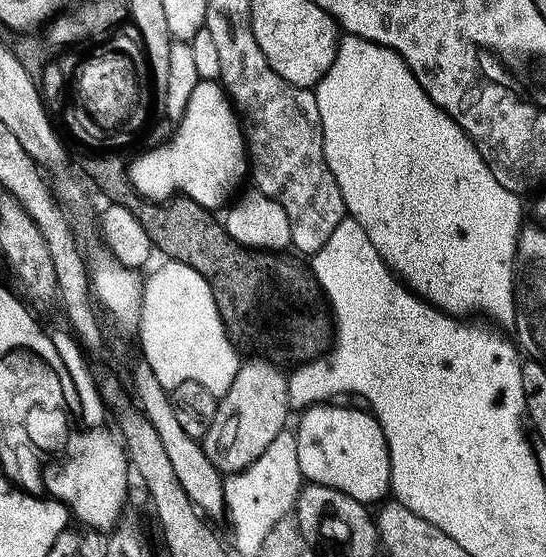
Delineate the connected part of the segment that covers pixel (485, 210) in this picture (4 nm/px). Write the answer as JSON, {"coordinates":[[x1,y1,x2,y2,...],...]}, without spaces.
{"coordinates":[[346,34,339,41,334,62,328,68,326,75,319,80,314,95,316,104,320,108,324,156,332,176,336,176,336,184,340,184,340,192,344,196,347,215,356,219,360,228,364,228,368,238,381,254,383,261,414,293,425,298,430,305,446,314,455,316,487,314,488,317,495,318,495,320,490,319,495,323,513,323,514,257,518,251,518,232,524,225,524,219,522,219,523,199,508,188,504,188,504,184,500,184,500,180,496,180,496,176,492,176,488,164,480,156,474,141,427,96,424,88,420,88,416,76,412,76,408,64,404,64,402,57,387,46,381,46,372,40,358,38,354,34]]}

